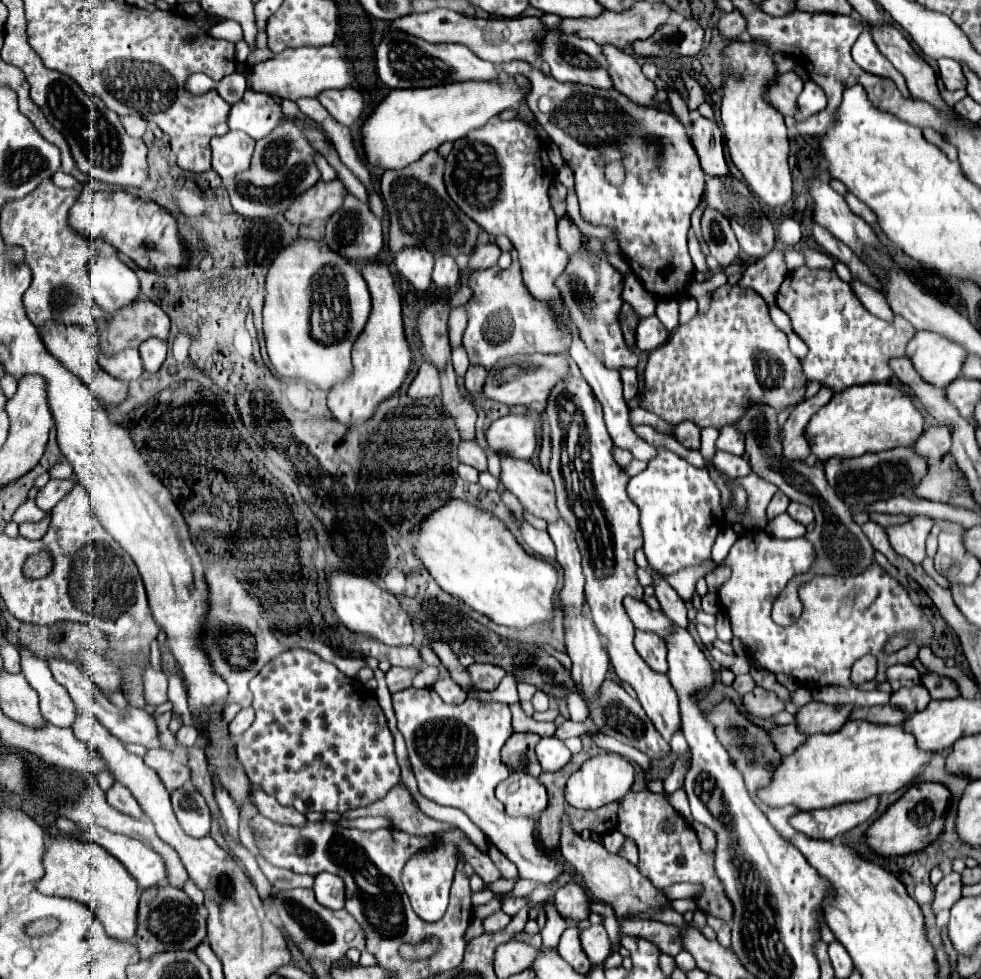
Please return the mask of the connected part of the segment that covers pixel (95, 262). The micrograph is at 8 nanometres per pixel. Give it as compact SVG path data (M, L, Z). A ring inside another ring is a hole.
M94 255L88 261L88 267L92 279L92 295L106 313L130 305L138 297L140 283L136 273L116 255Z

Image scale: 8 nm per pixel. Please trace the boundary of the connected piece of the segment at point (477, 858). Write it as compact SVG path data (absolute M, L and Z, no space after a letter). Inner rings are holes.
M448 831L448 833L438 833L442 837L442 845L438 849L434 849L432 853L424 853L424 855L416 855L414 859L410 859L402 871L402 881L404 881L404 889L406 895L412 903L414 913L424 919L424 921L440 921L444 917L446 911L446 903L448 903L448 891L452 885L452 877L454 877L454 867L458 865L460 857L466 859L466 863L470 863L476 873L484 879L484 883L492 883L500 877L500 871L494 867L494 863L490 861L488 855L480 853L462 831Z

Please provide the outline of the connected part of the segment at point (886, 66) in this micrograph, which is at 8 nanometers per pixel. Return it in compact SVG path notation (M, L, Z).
M864 25L864 31L860 33L860 37L856 39L854 47L852 47L852 59L868 73L878 75L878 77L888 77L896 83L896 87L902 91L904 97L908 97L908 89L904 83L904 77L892 67L892 63L878 51L878 47L874 45L872 33L870 29Z

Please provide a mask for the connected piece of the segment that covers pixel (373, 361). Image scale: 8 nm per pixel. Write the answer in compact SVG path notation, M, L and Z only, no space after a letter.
M368 261L362 267L362 275L368 283L370 295L372 295L372 313L370 319L364 327L364 333L356 339L354 351L352 351L352 377L336 385L328 393L328 409L332 411L332 417L338 423L344 423L348 427L368 423L372 419L376 407L392 397L400 385L404 383L408 369L410 369L410 349L404 337L404 327L402 327L402 305L400 305L400 295L394 287L394 279L386 265L378 261Z

